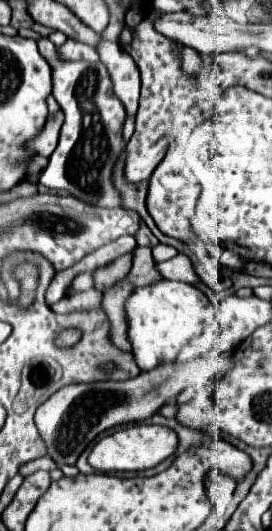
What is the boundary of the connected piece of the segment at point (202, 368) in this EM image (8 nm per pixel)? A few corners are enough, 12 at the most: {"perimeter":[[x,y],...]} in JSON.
{"perimeter":[[209,353],[127,381],[67,385],[35,413],[47,455],[75,465],[121,423],[143,421],[199,381],[225,377]]}

